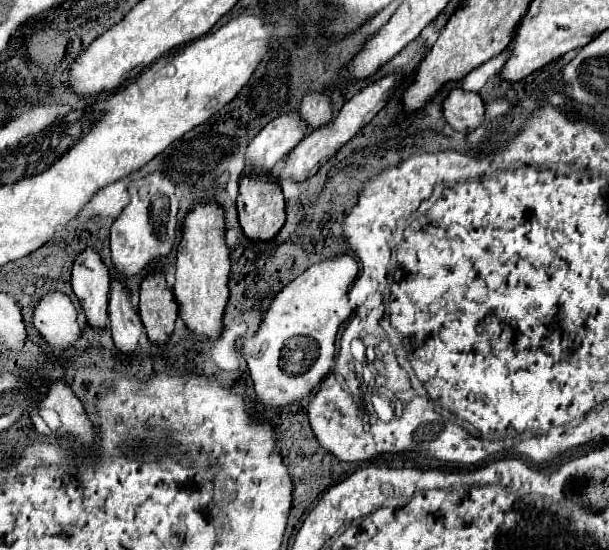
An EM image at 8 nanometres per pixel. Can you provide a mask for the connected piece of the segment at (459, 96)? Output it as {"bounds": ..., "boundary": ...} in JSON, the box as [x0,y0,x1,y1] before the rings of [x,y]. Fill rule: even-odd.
{"bounds":[443,87,483,133],"boundary":[[[453,87],[449,95],[443,99],[443,115],[451,129],[459,133],[471,133],[483,123],[483,99],[477,93]]]}

